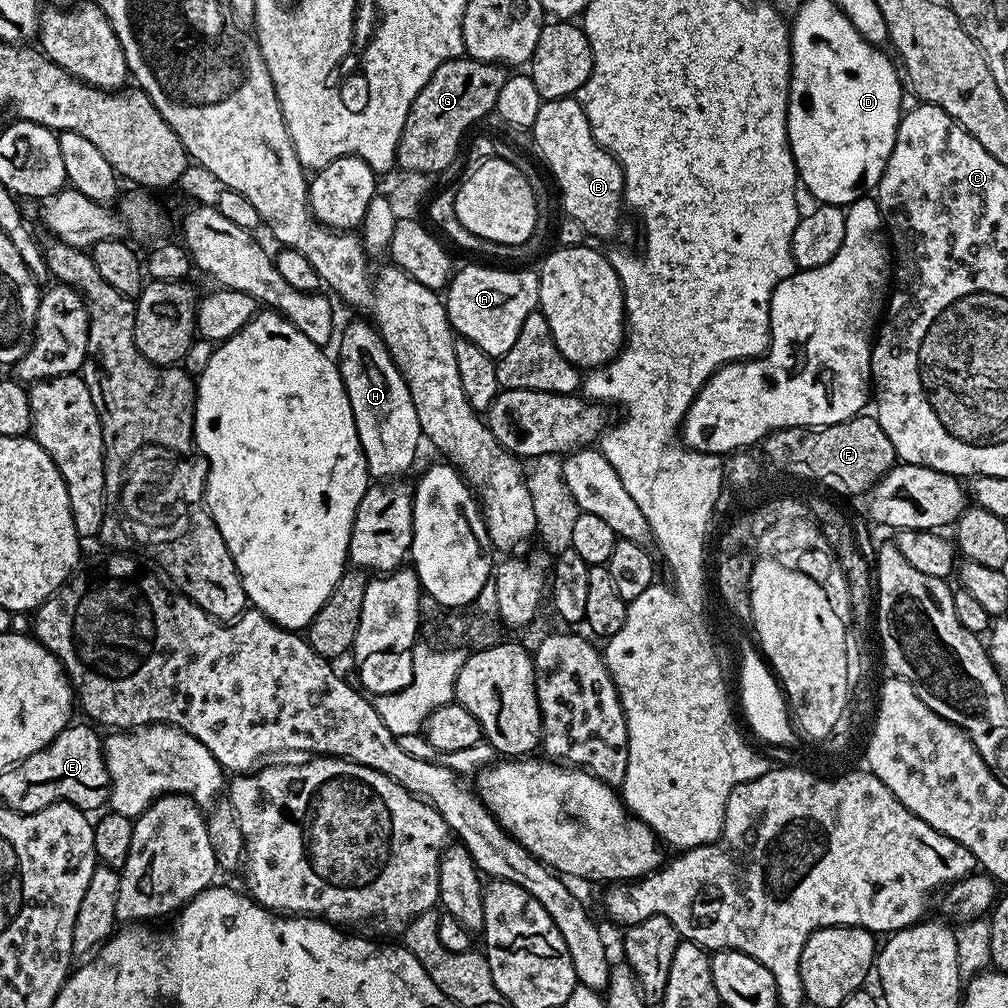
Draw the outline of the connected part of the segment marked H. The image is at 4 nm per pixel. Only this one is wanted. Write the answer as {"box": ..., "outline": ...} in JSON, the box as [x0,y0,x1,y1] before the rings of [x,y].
{"box":[338,320,422,482],"outline":[[[364,320],[345,326],[340,336],[338,367],[350,398],[350,410],[354,410],[354,426],[358,430],[368,475],[376,482],[391,482],[403,477],[404,471],[415,462],[416,451],[422,445],[422,433],[418,426],[418,410],[414,410],[414,398],[410,398],[410,390],[398,366],[392,361],[380,333]]]}

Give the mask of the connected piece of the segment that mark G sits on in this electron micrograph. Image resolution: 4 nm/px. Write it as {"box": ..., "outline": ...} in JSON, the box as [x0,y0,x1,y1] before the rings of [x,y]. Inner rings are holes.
{"box":[396,56,507,176],"outline":[[[469,56],[448,59],[438,66],[411,103],[396,151],[397,167],[431,176],[448,169],[458,154],[464,132],[495,111],[498,93],[507,77],[505,65],[484,63]]]}

